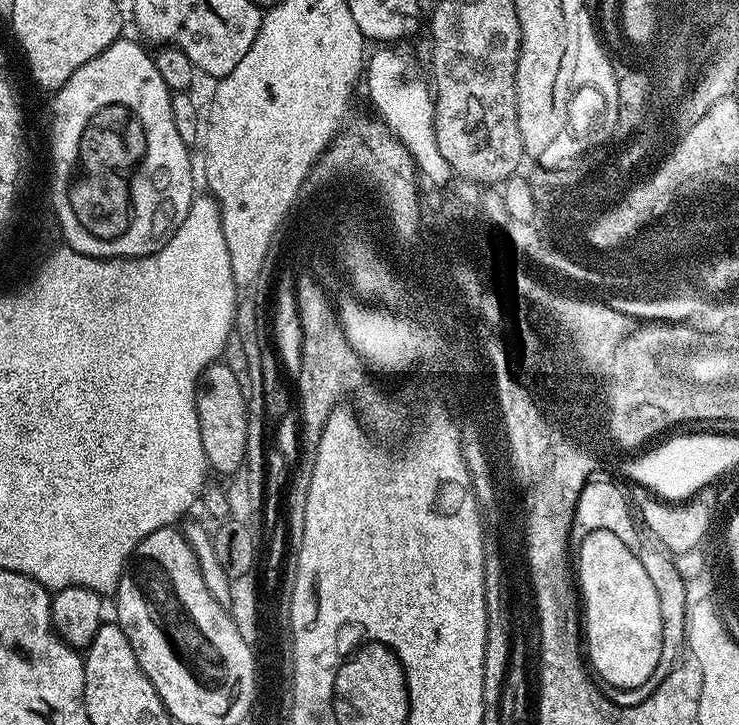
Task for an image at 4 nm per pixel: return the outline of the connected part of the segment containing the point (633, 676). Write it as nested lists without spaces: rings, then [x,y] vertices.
[[[594,530],[579,537],[578,544],[580,549],[574,552],[574,572],[582,597],[582,636],[586,641],[587,663],[593,673],[596,671],[608,683],[609,689],[645,686],[658,666],[664,645],[660,596],[654,591],[654,582],[650,582],[648,565],[635,556],[637,553],[628,548],[622,538],[610,534],[610,530]]]

